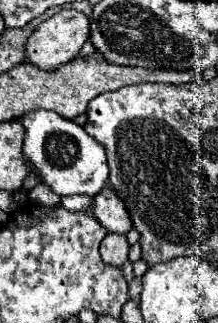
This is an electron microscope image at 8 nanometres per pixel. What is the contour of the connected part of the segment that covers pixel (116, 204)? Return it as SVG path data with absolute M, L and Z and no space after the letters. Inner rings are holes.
M104 186L104 190L94 196L92 214L108 232L128 234L134 228L124 202L116 196L112 186Z

